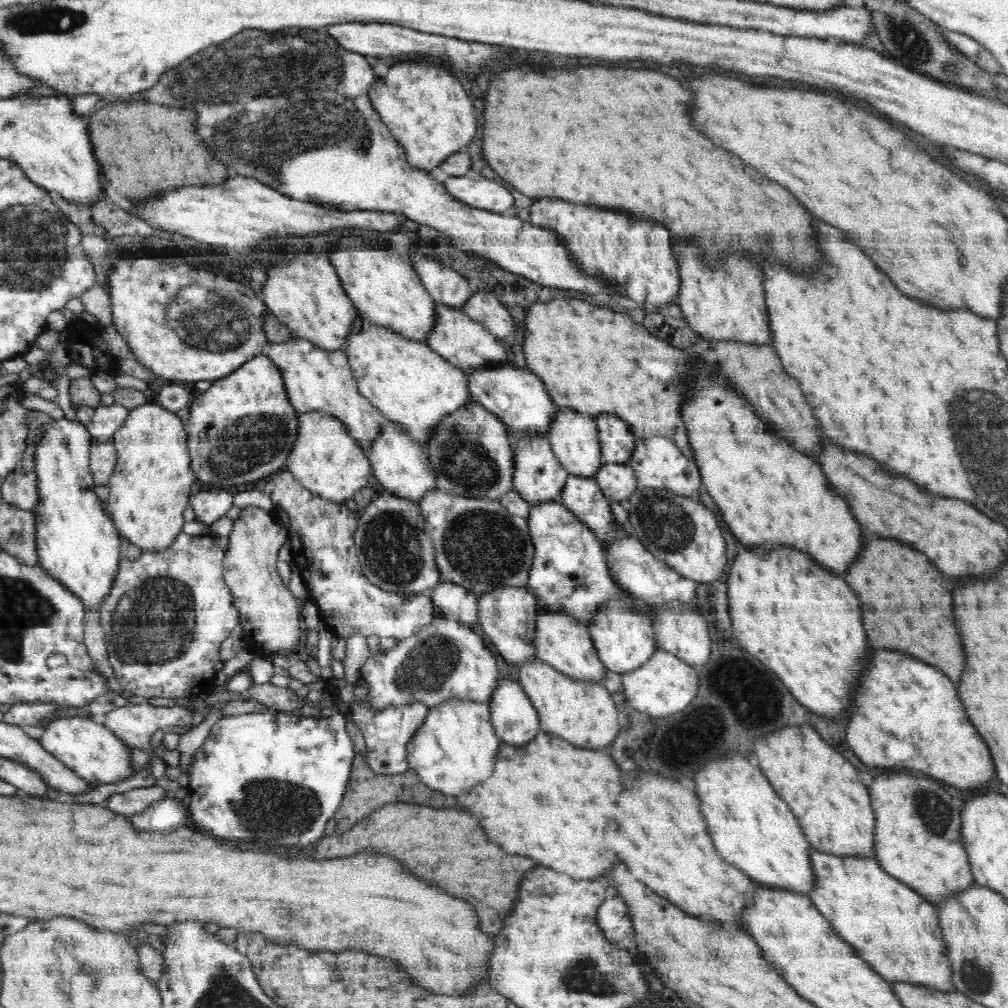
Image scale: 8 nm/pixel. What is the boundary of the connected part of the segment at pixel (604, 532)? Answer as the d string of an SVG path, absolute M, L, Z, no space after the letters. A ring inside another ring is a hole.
M569 475L560 493L562 502L600 539L613 535L610 501L603 495L595 477Z

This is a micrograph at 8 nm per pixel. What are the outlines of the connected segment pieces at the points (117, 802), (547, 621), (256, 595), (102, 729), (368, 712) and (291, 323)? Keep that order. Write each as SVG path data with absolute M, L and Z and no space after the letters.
M141 787L128 790L124 793L114 794L104 800L104 807L122 817L131 817L143 812L152 802L166 798L167 792L160 787Z
M538 607L535 626L532 647L536 647L536 655L540 661L546 661L558 671L572 676L572 679L604 682L608 670L597 655L589 627L583 620L564 612L544 611Z
M246 505L239 517L233 522L232 532L228 535L228 550L226 550L223 560L223 577L231 590L232 604L238 609L239 624L244 629L244 636L251 635L258 642L257 647L262 651L265 650L271 656L275 654L297 655L297 651L300 649L300 637L305 631L301 623L300 613L298 613L297 598L282 583L278 569L276 569L280 548L284 546L288 536L287 527L276 521L272 511L254 505Z
M77 716L54 718L44 726L44 733L38 740L47 752L88 782L124 783L136 776L128 744L116 737L104 724L98 724L92 719Z
M358 678L354 683L353 700L349 705L348 714L363 734L368 767L376 772L376 775L400 775L410 770L406 745L423 723L430 708L420 700L386 708L368 707L368 704L363 704L368 697L368 680Z
M304 254L304 260L300 256L288 262L286 266L276 266L264 284L262 294L266 296L267 309L283 325L286 325L295 337L307 338L320 348L327 349L328 352L344 352L350 330L352 330L352 320L357 317L357 310L344 293L340 279L336 276L336 269L332 267L332 263L328 262L328 257L324 254Z

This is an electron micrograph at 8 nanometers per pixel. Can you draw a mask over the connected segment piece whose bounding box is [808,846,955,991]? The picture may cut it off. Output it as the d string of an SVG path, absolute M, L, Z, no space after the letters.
M811 846L808 855L815 876L809 898L830 921L832 930L848 941L874 971L890 984L910 981L940 984L936 990L955 990L936 906L906 883L890 876L872 856L832 855Z

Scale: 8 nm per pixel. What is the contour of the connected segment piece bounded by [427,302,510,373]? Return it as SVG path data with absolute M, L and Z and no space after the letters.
M436 302L435 304L435 325L431 328L432 332L429 332L427 346L466 373L488 364L509 362L510 354L506 354L506 343L493 336L482 323L472 320L463 310Z

